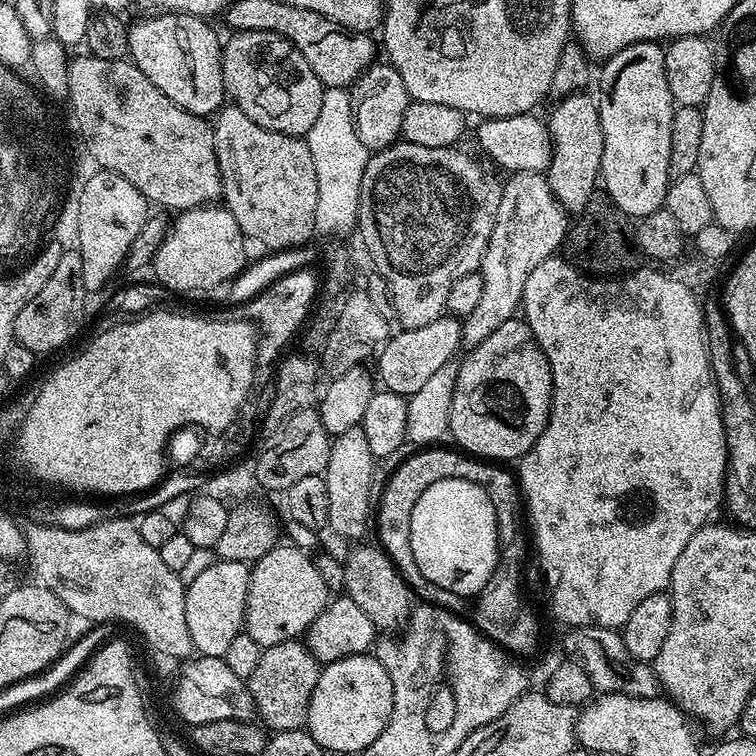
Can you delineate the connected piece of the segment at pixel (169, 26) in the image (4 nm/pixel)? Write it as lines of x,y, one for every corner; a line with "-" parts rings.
165,12
148,14
136,25
128,29
130,60
146,78
153,82
158,90
182,109
205,118
220,111
226,104
226,89
222,74
222,40
216,37
207,19
191,16
185,12

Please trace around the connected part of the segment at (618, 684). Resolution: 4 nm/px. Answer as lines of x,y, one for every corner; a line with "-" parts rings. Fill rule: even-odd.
581,628
575,633
572,648
576,651
575,659
585,674
590,678
597,693
621,692
634,698
654,698
660,696
662,689
656,669
651,663
636,660
624,645
623,635
615,628

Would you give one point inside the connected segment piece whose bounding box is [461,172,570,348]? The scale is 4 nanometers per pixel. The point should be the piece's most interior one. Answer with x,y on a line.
531,224

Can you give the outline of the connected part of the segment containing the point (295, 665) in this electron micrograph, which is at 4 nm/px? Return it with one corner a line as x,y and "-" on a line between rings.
300,638
263,649
254,674
246,681
259,723
273,733
304,728
308,723
310,694
314,694
314,688
318,686
321,667
307,643

